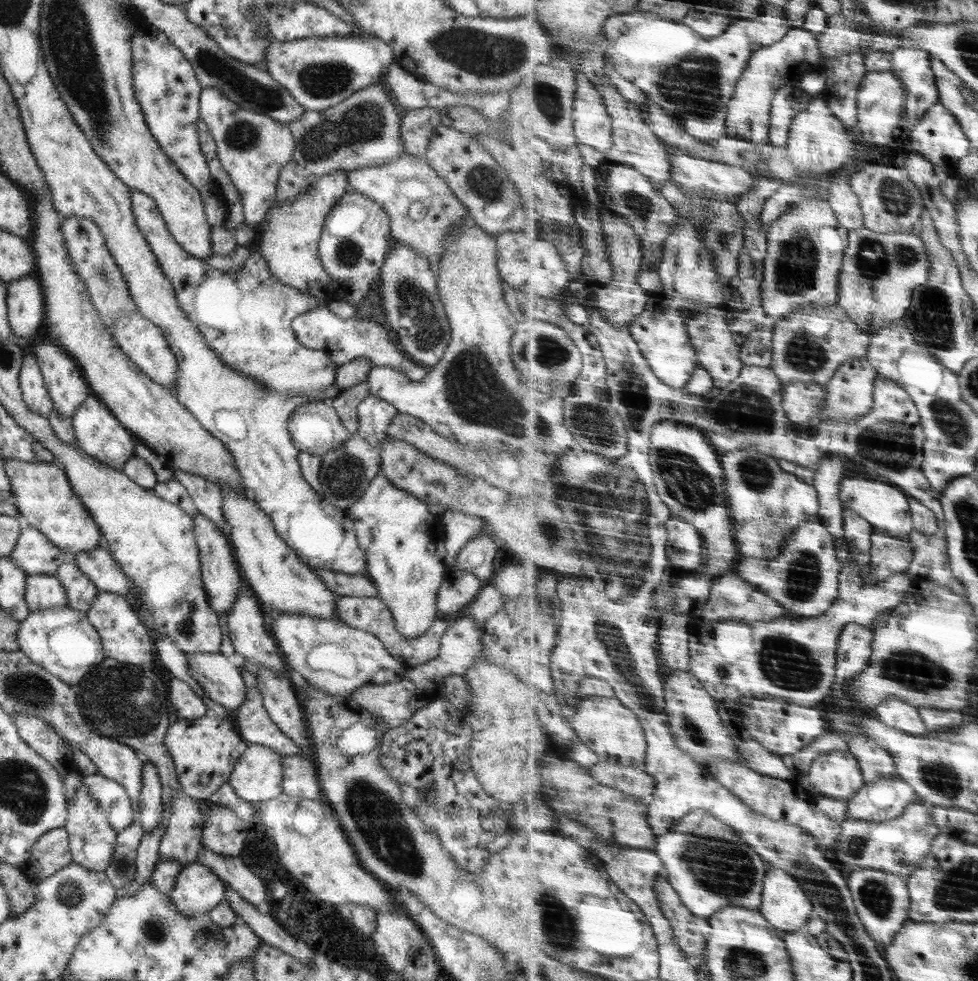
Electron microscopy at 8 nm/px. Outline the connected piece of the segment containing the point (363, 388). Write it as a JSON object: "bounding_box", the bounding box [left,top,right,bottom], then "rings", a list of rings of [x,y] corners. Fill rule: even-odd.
{"bounding_box":[329,381,370,435],"rings":[[[365,381],[348,388],[348,390],[340,391],[336,398],[329,401],[333,410],[338,414],[342,425],[351,435],[358,432],[359,428],[357,406],[368,396],[370,396],[370,387]]]}

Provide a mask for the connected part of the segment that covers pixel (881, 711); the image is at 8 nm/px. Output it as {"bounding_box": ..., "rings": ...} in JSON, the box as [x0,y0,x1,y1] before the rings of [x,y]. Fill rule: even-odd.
{"bounding_box":[876,696,928,734],"rings":[[[891,696],[876,710],[878,717],[894,728],[912,732],[912,734],[928,734],[928,726],[920,716],[920,708],[912,706],[901,696]]]}

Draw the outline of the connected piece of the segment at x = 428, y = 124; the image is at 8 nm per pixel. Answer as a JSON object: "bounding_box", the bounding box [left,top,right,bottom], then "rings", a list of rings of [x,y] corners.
{"bounding_box":[401,107,441,157],"rings":[[[430,107],[410,110],[403,114],[401,146],[406,153],[424,157],[432,131],[441,123],[439,110]]]}

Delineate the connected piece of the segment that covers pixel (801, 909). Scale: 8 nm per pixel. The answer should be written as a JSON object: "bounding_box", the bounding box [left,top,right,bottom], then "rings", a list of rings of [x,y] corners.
{"bounding_box":[760,868,815,934],"rings":[[[770,868],[760,909],[772,924],[786,934],[807,926],[810,915],[815,912],[815,902],[808,898],[806,890],[792,874],[780,868]]]}

